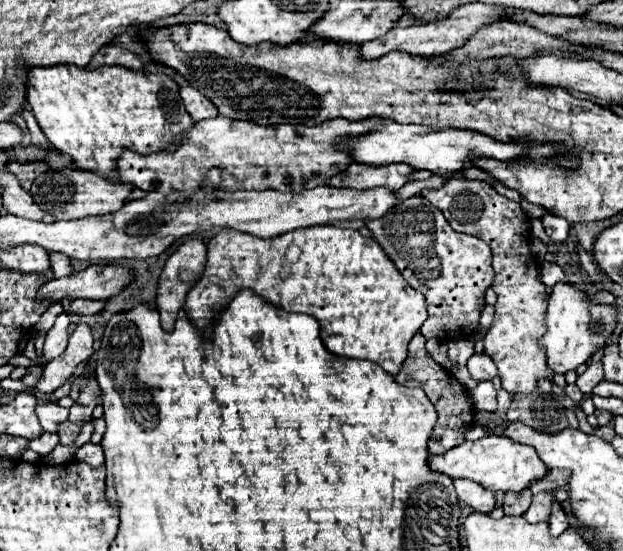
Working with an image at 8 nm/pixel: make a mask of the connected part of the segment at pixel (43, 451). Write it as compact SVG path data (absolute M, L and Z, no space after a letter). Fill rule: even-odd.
M43 432L39 438L31 440L29 442L29 448L35 450L39 456L47 456L53 452L53 448L59 444L59 436L57 434L49 434L49 432Z

